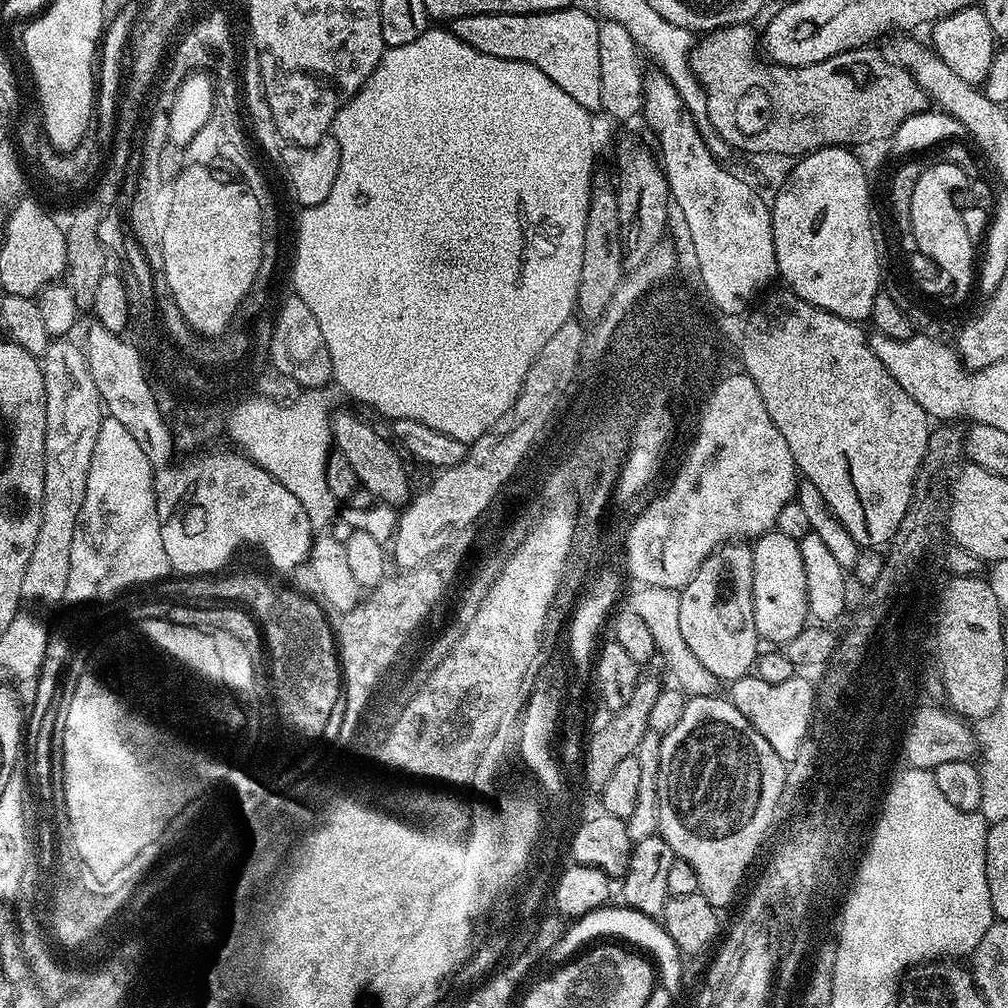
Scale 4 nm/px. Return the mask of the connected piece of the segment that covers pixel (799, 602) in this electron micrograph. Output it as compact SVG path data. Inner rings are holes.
M778 531L764 532L751 545L754 558L754 626L761 641L786 646L809 623L806 570L802 566L800 541Z

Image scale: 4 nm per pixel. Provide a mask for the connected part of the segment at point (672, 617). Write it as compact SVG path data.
M636 581L627 585L624 596L625 609L639 615L650 629L657 653L660 658L662 656L677 688L690 698L693 696L717 695L722 688L721 681L695 657L694 652L690 650L690 646L686 645L685 638L682 637L682 630L679 629L680 601L680 593L675 588L650 586Z

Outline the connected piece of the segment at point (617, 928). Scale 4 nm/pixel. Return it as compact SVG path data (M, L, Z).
M627 906L612 907L595 908L594 911L579 917L567 929L565 935L555 941L557 944L552 948L553 965L559 966L567 962L573 959L581 950L587 949L593 942L600 942L607 938L612 942L623 942L625 945L646 954L647 959L654 965L659 987L665 988L666 991L673 994L679 993L682 957L680 951L674 946L670 934L666 934L663 923L659 919L642 914L638 910Z

